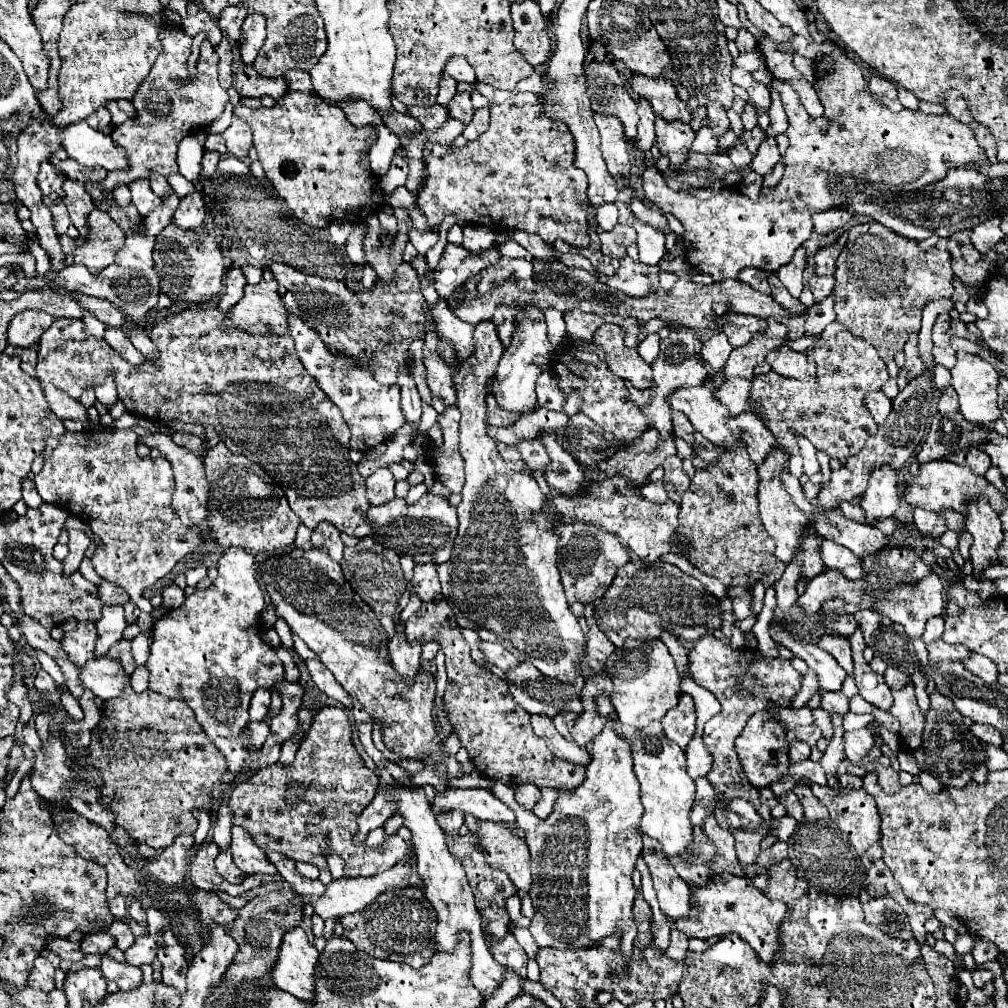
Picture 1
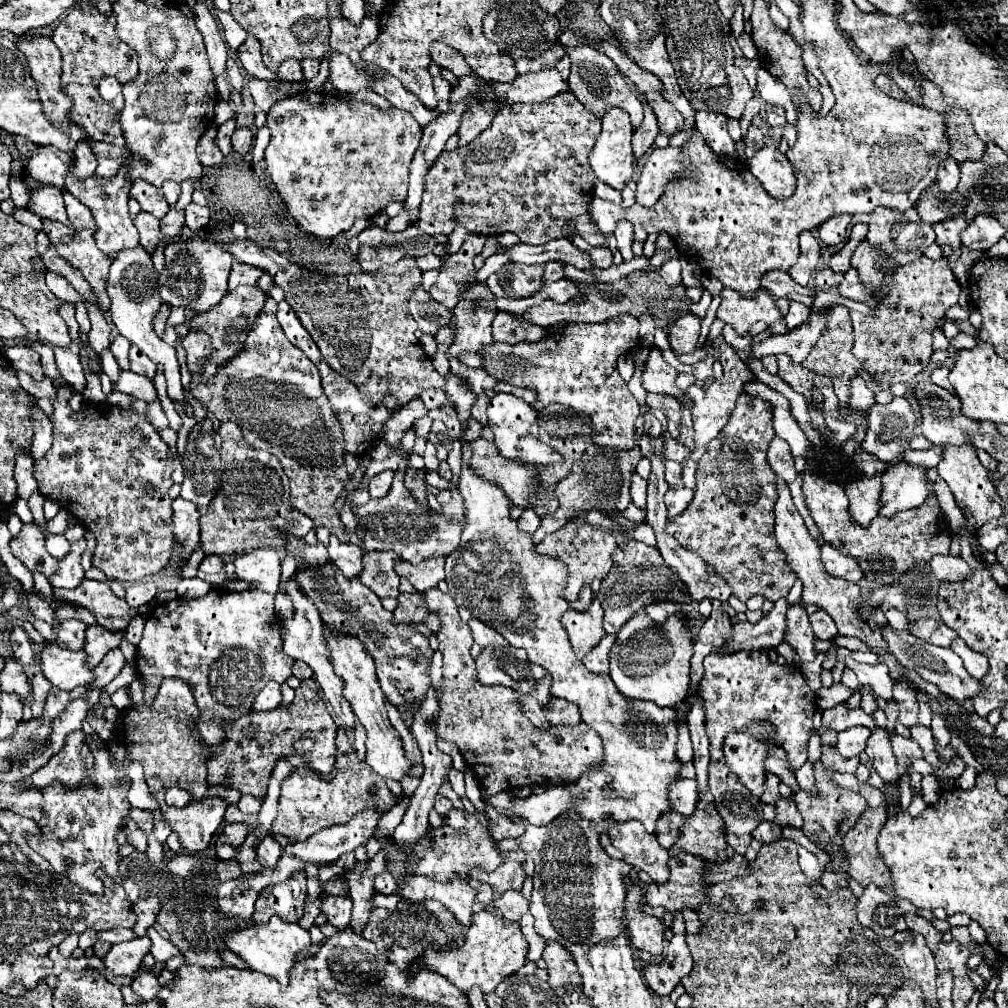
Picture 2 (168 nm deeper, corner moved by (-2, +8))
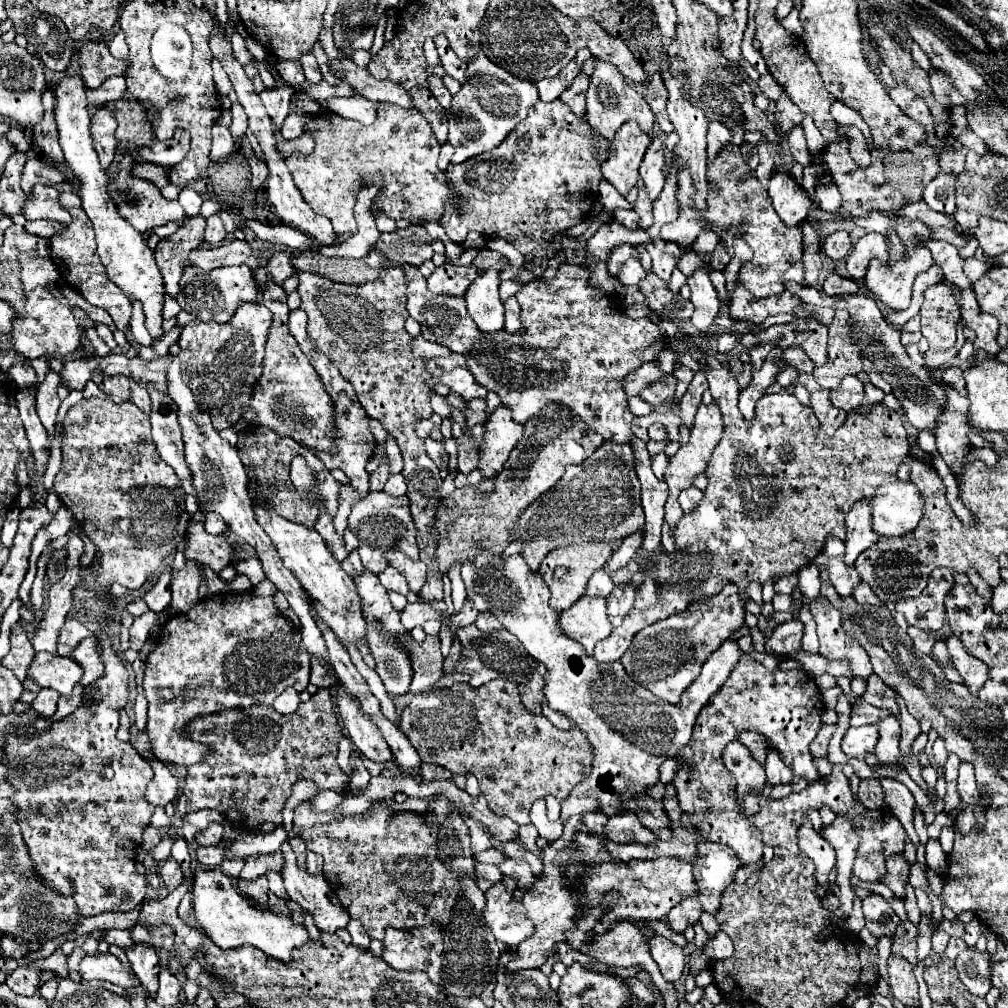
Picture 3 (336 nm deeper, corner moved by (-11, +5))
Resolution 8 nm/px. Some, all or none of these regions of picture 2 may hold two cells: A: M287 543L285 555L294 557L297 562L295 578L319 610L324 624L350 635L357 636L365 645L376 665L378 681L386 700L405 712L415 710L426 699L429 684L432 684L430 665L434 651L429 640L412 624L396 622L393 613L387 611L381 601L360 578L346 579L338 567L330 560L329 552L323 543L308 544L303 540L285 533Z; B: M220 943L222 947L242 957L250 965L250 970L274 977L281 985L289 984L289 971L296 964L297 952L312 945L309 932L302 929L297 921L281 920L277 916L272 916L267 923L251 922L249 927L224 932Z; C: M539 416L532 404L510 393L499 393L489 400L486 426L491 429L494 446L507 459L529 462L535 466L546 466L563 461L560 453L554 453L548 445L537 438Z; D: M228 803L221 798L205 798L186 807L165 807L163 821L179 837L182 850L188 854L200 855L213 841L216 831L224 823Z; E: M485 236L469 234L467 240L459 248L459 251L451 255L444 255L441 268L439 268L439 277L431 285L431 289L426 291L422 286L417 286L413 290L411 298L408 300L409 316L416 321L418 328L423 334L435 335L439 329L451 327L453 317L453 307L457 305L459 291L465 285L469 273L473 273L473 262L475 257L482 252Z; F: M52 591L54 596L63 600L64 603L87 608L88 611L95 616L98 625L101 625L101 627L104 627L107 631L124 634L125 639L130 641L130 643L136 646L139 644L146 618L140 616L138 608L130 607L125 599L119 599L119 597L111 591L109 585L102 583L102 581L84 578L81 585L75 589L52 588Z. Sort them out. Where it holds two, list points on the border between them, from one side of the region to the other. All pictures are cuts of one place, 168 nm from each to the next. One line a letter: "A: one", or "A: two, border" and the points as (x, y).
A: two, border (333, 566), (326, 565), (298, 570)
B: one
C: one
D: one
E: two, border (428, 291), (434, 300), (444, 304), (451, 310)
F: two, border (139, 616), (136, 615), (128, 623), (124, 633)

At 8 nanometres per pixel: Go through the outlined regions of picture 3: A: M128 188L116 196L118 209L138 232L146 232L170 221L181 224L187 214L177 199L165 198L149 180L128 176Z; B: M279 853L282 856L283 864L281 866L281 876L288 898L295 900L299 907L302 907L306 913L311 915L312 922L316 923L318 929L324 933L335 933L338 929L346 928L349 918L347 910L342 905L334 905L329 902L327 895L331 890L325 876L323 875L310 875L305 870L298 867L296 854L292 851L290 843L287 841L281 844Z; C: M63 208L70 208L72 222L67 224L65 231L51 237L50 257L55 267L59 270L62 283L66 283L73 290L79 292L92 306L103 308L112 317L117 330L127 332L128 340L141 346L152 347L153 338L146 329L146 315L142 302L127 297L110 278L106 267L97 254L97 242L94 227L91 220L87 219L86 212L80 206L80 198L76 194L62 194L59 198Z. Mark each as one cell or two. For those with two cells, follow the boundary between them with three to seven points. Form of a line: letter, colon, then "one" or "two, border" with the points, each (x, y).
A: one
B: one
C: two, border (129, 297), (131, 312), (126, 328), (127, 331)

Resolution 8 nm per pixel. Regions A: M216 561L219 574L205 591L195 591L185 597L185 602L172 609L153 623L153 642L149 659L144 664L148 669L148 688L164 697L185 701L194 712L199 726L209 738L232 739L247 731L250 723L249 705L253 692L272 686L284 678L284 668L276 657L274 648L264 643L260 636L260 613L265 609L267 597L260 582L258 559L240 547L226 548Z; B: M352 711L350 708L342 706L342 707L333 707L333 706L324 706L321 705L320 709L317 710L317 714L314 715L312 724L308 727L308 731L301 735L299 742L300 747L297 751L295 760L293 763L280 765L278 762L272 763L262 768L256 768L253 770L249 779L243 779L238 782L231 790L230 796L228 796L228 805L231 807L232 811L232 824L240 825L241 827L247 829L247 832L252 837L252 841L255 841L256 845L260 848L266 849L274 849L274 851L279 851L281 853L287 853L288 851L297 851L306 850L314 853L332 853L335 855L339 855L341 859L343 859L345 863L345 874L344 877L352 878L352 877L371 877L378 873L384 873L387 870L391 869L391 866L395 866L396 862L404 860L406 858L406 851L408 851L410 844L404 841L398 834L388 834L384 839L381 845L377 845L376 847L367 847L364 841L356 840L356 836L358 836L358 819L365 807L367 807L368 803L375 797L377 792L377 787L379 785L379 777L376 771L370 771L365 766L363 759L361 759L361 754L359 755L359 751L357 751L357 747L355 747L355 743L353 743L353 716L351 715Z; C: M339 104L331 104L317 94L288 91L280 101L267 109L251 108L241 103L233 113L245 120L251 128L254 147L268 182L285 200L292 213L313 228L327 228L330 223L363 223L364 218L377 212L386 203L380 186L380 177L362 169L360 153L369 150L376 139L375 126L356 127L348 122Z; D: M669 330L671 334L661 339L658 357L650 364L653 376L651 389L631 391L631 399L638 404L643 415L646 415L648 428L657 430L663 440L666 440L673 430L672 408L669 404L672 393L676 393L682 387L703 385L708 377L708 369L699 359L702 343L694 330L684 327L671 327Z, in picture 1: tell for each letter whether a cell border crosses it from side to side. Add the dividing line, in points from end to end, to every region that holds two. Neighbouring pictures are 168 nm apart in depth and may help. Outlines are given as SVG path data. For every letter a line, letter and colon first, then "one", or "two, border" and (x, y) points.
A: one
B: one
C: one
D: one

